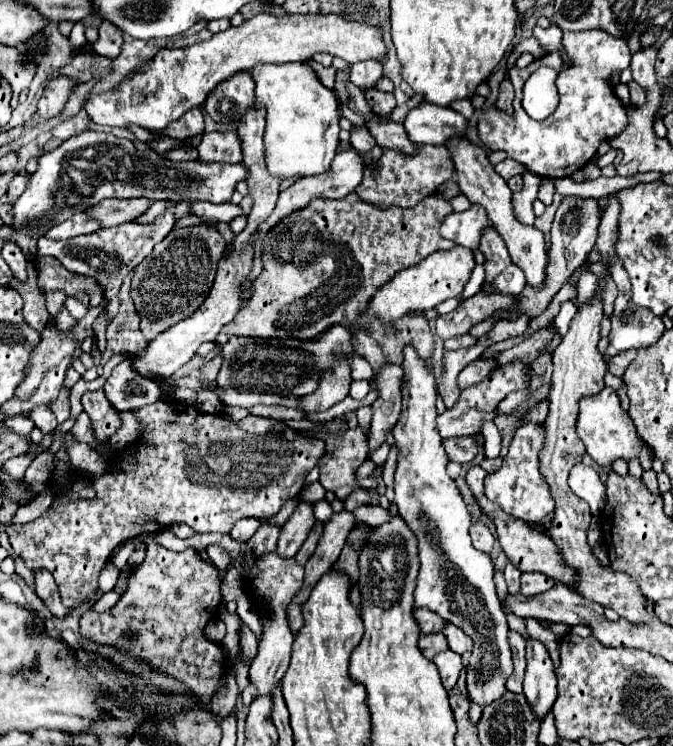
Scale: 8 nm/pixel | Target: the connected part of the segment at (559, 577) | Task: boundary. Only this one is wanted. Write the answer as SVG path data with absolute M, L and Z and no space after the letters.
M484 493L474 495L474 497L476 497L480 509L494 517L496 529L498 529L500 547L504 549L504 553L508 555L508 559L510 559L520 571L524 571L524 573L526 573L526 571L540 571L540 573L552 577L552 579L558 581L558 583L576 585L576 569L564 565L564 557L560 557L560 549L556 549L556 543L554 543L548 535L536 533L536 531L532 531L532 529L528 527L528 523L518 521L518 519L514 519L514 517L508 517L504 511L500 511L498 505L494 505L492 501L488 501L488 499L484 497Z

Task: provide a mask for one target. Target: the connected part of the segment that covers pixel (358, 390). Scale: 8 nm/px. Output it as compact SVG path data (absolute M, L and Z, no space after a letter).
M352 381L352 385L350 385L350 397L354 397L354 399L364 399L368 393L370 393L370 381Z

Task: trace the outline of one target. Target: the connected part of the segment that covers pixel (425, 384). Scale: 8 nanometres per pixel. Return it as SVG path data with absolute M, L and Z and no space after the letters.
M410 343L404 345L402 353L404 401L400 419L392 429L400 451L394 475L394 503L398 505L400 517L418 537L420 571L414 589L414 605L432 609L436 615L460 627L474 639L474 649L468 663L468 695L470 701L484 707L504 695L504 683L514 671L512 653L506 645L506 615L496 595L492 559L488 553L480 553L472 547L468 533L472 525L470 513L454 481L446 473L448 457L436 431L438 387L434 369L428 361L420 359Z

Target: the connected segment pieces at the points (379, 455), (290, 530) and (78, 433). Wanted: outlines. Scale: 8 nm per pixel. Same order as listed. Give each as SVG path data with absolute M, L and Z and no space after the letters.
M387 442L383 443L378 449L372 452L369 459L376 465L382 465L386 462L390 447Z
M306 501L296 507L296 511L290 515L286 525L282 527L280 539L278 539L278 553L282 557L294 557L300 545L306 541L308 533L312 531L316 519L314 519L314 503Z
M82 411L78 415L76 425L72 427L72 435L82 443L98 443L96 435L94 435L94 429L92 429L92 419L90 419L90 415L86 411Z

